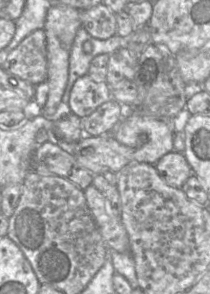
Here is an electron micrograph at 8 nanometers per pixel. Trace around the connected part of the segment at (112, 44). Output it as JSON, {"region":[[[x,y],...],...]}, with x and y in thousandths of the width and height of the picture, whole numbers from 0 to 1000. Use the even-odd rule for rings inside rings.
{"region":[[[381,92],[348,139],[329,197],[329,259],[295,347],[329,350],[333,313],[357,276],[419,252],[433,204],[486,180],[529,184],[571,163],[605,160],[605,126],[562,116],[476,136],[438,126],[400,92]]]}

